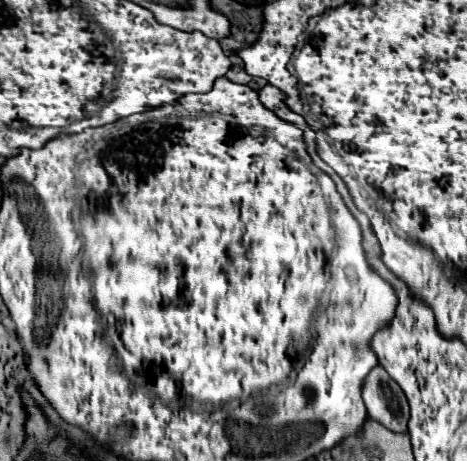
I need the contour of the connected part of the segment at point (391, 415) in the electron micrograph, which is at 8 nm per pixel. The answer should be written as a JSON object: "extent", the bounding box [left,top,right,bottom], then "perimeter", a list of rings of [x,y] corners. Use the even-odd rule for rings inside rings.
{"extent":[362,366,410,432],"perimeter":[[[376,366],[370,372],[370,376],[376,376],[376,380],[388,378],[392,382],[390,386],[362,386],[362,400],[366,404],[366,412],[372,420],[384,424],[392,432],[406,432],[408,430],[408,418],[410,408],[408,400],[402,392],[402,388],[388,376],[388,372],[382,366]],[[374,372],[374,374],[372,374]]]}

